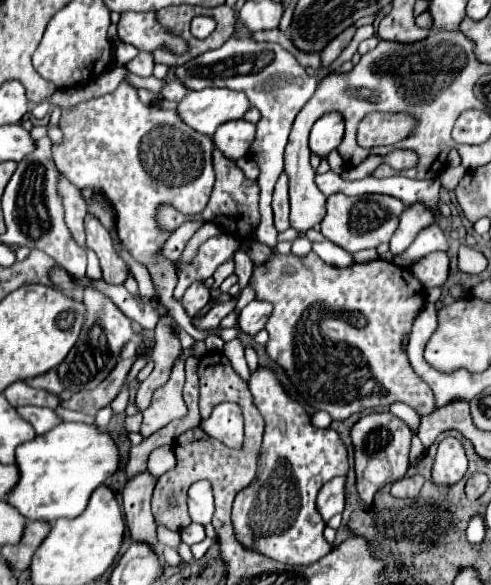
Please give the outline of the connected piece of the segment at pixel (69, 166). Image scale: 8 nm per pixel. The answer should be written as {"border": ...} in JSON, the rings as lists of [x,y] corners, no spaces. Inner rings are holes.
{"border":[[[121,83],[109,95],[65,109],[61,131],[63,141],[53,145],[53,161],[57,169],[79,189],[91,187],[99,195],[107,197],[117,215],[121,241],[131,255],[149,269],[161,295],[161,303],[171,309],[171,315],[179,321],[181,329],[185,329],[193,339],[203,341],[209,333],[197,331],[181,303],[173,299],[177,275],[171,269],[171,261],[153,259],[151,255],[169,237],[167,233],[159,233],[155,225],[157,205],[169,203],[185,215],[197,215],[207,207],[215,185],[211,155],[215,147],[213,139],[183,123],[177,111],[143,105],[135,87],[129,83]]]}

